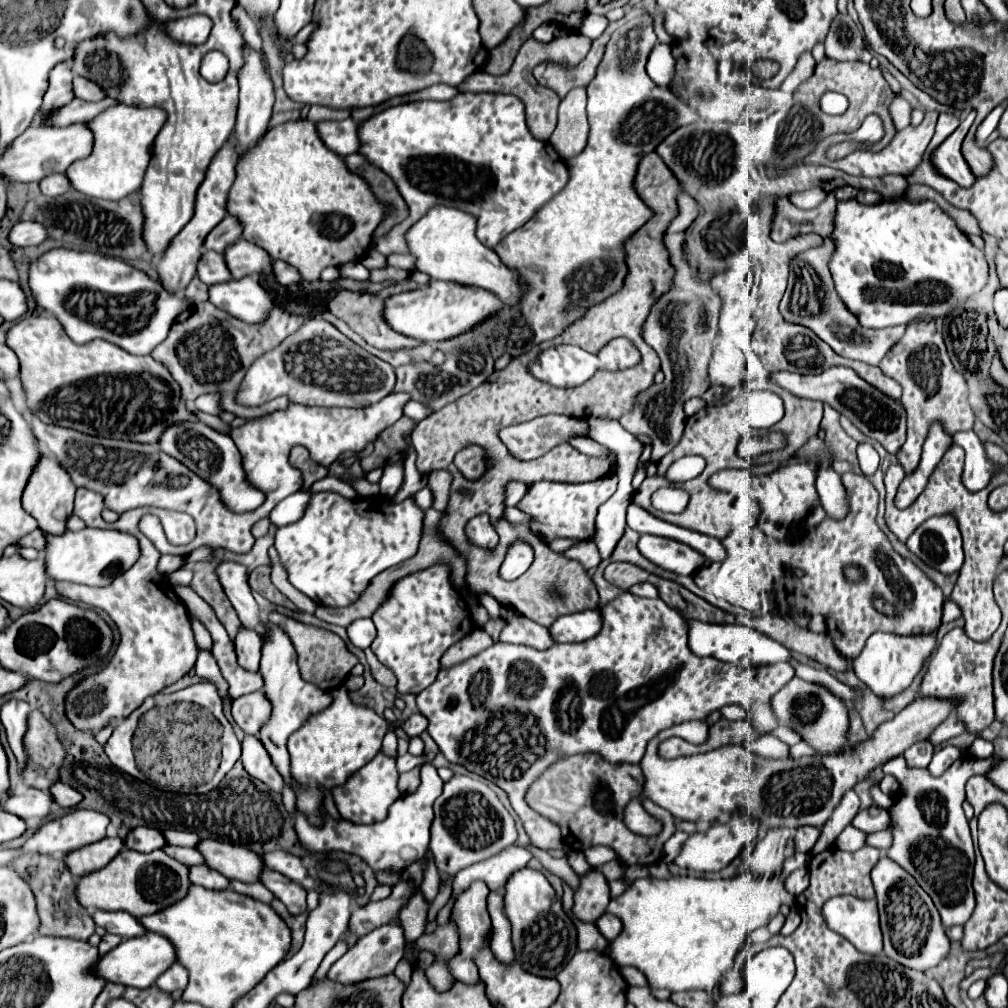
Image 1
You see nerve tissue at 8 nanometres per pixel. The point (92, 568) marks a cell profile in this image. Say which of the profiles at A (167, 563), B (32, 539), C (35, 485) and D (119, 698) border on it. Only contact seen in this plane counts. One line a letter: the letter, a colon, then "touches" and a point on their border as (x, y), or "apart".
A: apart
B: touches (44, 541)
C: touches (54, 534)
D: touches (114, 577)

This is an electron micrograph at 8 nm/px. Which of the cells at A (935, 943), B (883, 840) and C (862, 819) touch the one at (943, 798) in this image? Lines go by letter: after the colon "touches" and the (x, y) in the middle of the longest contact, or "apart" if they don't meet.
A: touches (919, 885)
B: touches (891, 840)
C: touches (888, 819)

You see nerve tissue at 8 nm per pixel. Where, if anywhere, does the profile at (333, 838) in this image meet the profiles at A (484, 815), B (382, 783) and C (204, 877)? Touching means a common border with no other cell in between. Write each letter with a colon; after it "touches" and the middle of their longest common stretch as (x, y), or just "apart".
A: touches (433, 818)
B: touches (376, 821)
C: apart

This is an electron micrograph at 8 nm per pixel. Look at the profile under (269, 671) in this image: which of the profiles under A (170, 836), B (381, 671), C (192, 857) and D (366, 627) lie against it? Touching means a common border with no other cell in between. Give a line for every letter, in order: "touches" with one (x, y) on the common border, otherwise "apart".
A: apart
B: apart
C: apart
D: apart

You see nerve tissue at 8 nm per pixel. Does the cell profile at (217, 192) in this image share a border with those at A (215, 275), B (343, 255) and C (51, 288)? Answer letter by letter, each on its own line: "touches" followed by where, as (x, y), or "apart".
A: touches (198, 261)
B: touches (232, 185)
C: touches (166, 289)

